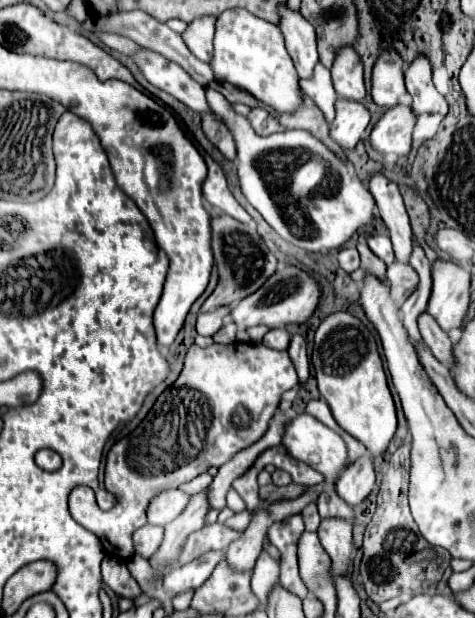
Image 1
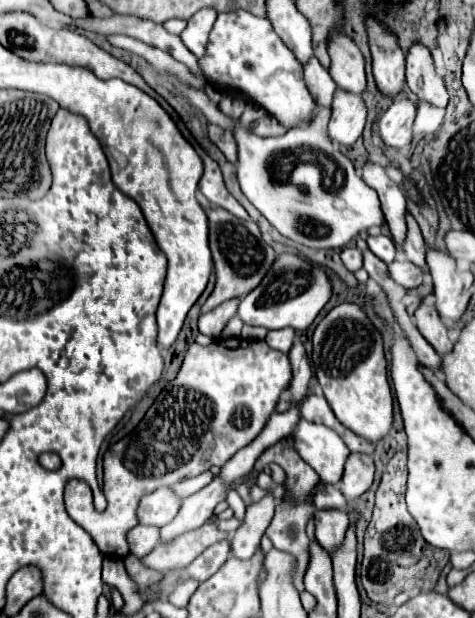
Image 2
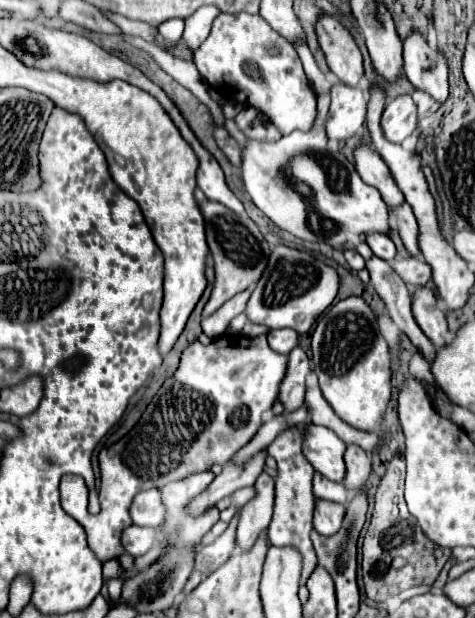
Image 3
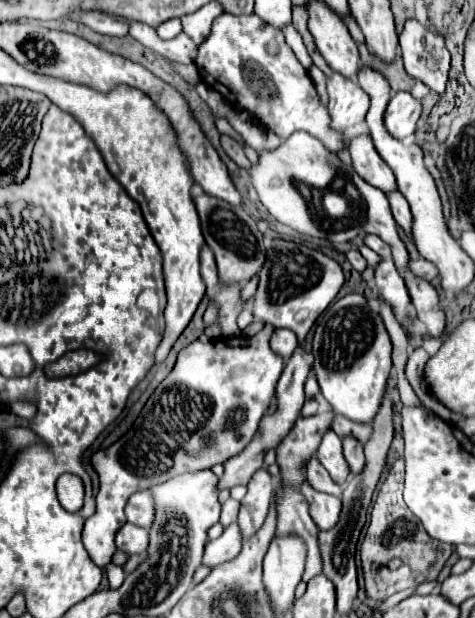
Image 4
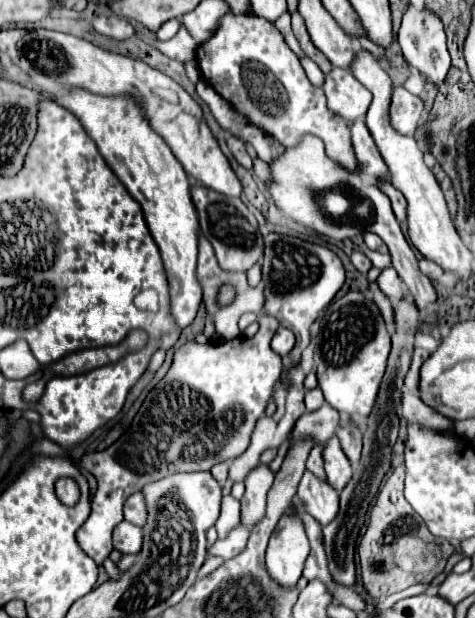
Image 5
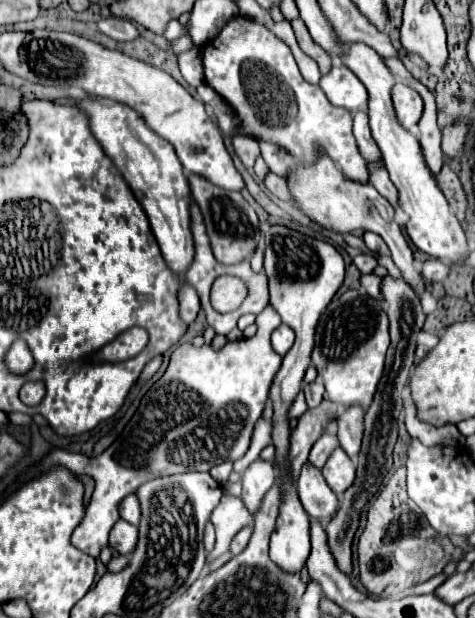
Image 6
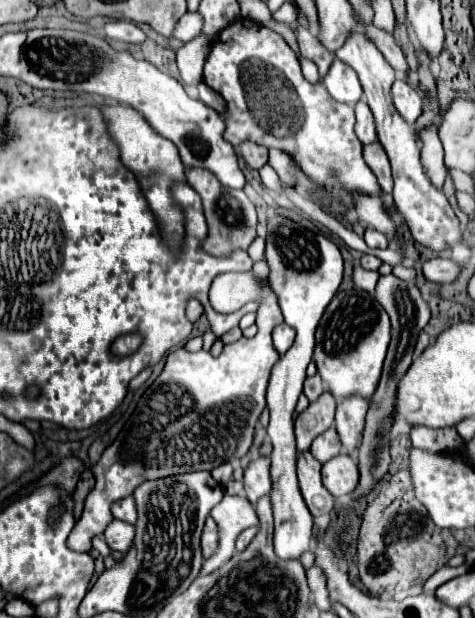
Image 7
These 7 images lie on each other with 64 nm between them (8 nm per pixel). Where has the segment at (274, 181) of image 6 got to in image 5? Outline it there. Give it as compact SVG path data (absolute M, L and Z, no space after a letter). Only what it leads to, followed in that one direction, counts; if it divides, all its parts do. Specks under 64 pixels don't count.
M257 157L253 159L253 168L255 175L262 183L266 183L270 180L270 169L266 162Z

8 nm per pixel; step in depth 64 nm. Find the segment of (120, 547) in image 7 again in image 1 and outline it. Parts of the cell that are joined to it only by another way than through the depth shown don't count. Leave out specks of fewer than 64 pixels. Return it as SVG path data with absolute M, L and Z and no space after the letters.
M146 524L144 528L140 528L134 534L134 544L136 544L136 552L144 558L150 558L162 544L164 540L164 528L162 526L152 526Z

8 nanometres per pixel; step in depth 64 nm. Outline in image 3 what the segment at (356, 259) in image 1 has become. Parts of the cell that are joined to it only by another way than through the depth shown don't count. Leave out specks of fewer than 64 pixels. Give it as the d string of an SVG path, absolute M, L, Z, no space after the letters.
M344 250L344 258L346 258L348 266L350 266L354 272L358 272L358 270L364 268L364 258L362 258L356 250Z

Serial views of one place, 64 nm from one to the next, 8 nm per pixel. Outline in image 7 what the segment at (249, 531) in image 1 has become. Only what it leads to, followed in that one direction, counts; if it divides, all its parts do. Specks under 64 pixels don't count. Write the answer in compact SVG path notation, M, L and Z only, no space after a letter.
M256 458L248 464L244 470L244 492L250 504L256 504L262 496L266 496L272 490L272 478L270 478L270 458Z

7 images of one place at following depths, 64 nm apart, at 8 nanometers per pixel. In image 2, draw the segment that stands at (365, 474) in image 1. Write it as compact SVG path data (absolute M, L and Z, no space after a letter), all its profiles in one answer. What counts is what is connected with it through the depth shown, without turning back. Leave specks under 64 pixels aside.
M350 454L346 460L344 476L338 482L346 500L360 498L374 482L374 460L368 454Z

